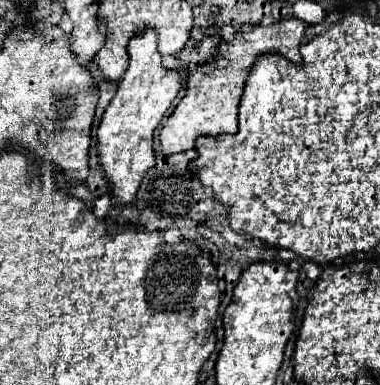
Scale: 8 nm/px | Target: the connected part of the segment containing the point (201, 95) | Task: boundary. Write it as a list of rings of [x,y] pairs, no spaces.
[[[286,17],[282,23],[272,25],[272,27],[252,25],[246,31],[240,31],[236,39],[226,43],[226,53],[218,53],[204,65],[194,67],[188,75],[186,97],[182,97],[174,113],[166,119],[164,127],[160,129],[162,151],[166,155],[182,153],[182,151],[192,149],[194,141],[202,135],[222,135],[228,131],[236,131],[238,129],[238,103],[242,97],[246,77],[252,69],[250,65],[254,65],[254,61],[268,51],[276,51],[300,65],[302,57],[300,57],[298,45],[304,37],[304,31],[306,31],[306,25],[296,17]]]

